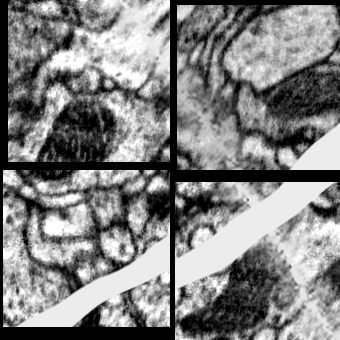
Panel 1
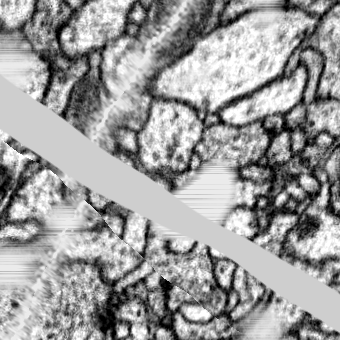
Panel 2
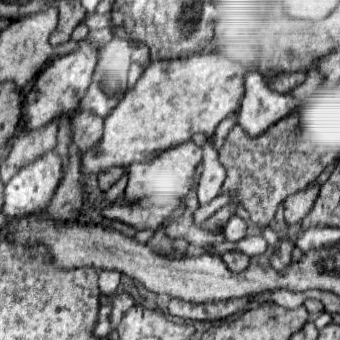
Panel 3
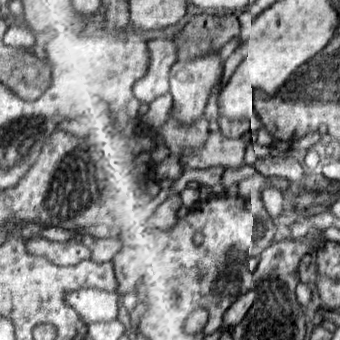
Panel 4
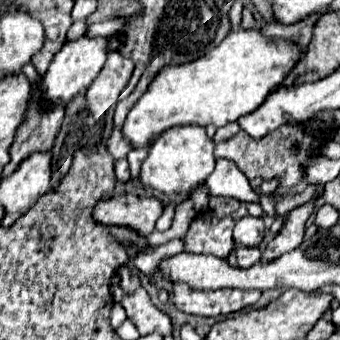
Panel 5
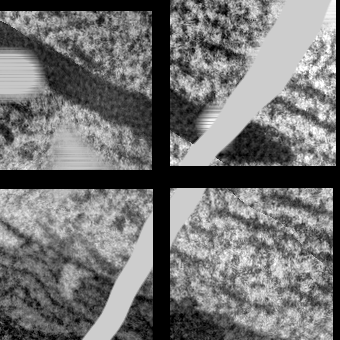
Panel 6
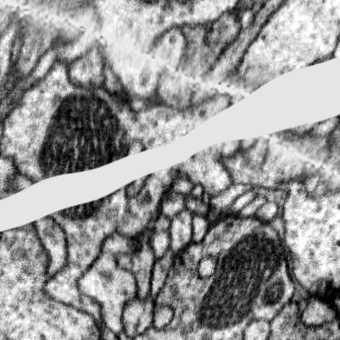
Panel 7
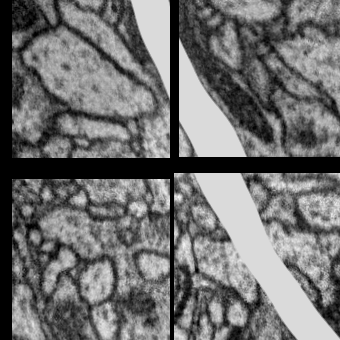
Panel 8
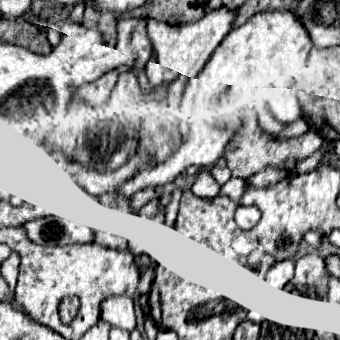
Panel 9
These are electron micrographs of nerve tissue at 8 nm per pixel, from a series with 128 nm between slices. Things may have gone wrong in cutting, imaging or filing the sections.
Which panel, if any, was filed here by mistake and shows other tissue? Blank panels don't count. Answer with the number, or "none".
6

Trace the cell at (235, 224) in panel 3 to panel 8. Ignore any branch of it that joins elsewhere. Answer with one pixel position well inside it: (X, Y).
(97, 281)

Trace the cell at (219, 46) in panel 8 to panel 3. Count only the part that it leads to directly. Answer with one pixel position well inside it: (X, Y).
(109, 88)

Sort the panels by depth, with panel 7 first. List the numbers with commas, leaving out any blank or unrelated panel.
7, 1, 4, 9, 8, 2, 5, 3

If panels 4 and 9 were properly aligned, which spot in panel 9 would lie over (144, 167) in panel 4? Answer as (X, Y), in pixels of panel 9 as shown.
(180, 150)

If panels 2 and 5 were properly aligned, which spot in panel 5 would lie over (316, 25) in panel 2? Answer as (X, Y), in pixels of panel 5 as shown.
(318, 52)

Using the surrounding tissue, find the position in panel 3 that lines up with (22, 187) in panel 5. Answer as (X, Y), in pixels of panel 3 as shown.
(33, 176)

